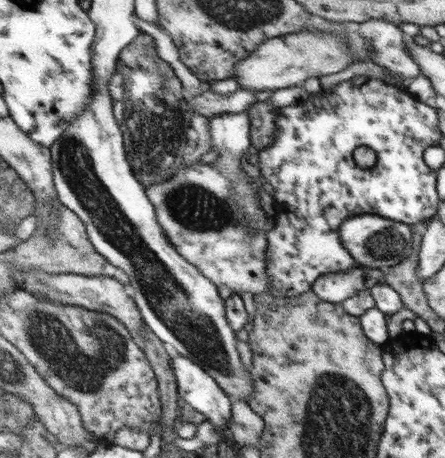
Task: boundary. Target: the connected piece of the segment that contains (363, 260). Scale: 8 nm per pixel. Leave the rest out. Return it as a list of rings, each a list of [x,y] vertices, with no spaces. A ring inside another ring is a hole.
[[[362,214],[341,223],[341,241],[359,266],[390,268],[398,264],[413,251],[412,226],[382,215]]]

